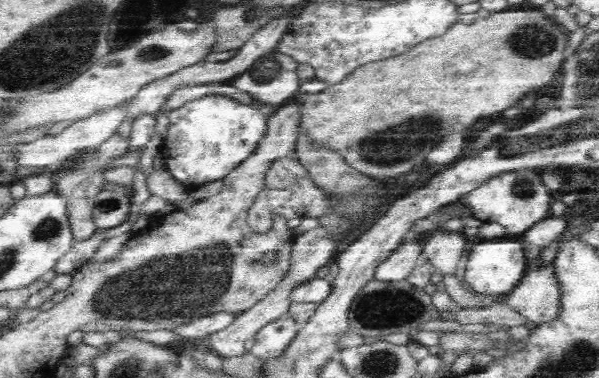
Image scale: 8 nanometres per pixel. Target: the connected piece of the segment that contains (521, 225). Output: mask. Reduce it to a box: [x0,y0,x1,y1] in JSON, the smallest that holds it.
[462,170,551,235]

